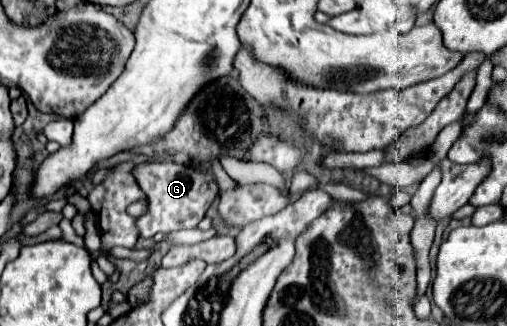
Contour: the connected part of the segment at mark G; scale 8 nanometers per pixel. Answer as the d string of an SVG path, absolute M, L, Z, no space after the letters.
M147 161L135 165L135 181L149 197L149 211L137 221L143 239L149 239L159 231L167 235L171 231L197 227L219 193L219 187L209 173L195 173L195 169L187 169L187 165L173 161Z

